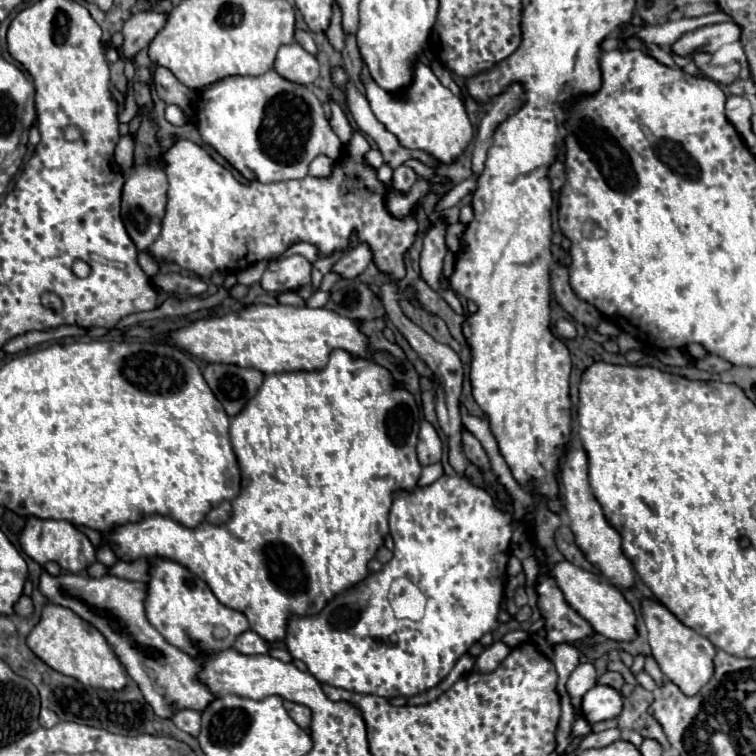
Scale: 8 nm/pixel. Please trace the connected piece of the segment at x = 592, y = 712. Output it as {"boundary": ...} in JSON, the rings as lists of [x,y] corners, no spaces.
{"boundary":[[[596,684],[582,698],[584,718],[588,718],[590,724],[596,724],[600,720],[618,718],[622,712],[622,700],[624,700],[624,696],[618,690],[604,686],[604,684]]]}

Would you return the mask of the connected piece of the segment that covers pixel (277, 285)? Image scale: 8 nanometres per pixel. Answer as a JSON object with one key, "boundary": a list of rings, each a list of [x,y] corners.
{"boundary":[[[296,256],[296,260],[274,260],[264,272],[260,286],[266,292],[288,292],[298,290],[310,282],[312,264],[304,256]]]}

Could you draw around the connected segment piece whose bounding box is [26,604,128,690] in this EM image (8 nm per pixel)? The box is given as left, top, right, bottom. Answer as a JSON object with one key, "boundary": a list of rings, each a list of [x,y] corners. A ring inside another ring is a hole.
{"boundary":[[[46,604],[42,608],[40,622],[26,636],[26,644],[50,668],[64,676],[72,676],[86,686],[96,686],[104,690],[122,690],[128,682],[126,670],[118,662],[106,638],[92,624],[84,622],[78,614],[64,606]]]}

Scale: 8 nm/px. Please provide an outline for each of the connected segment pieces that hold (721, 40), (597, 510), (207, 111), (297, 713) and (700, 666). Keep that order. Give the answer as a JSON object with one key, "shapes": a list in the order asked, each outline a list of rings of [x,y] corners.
{"shapes":[[[[722,22],[722,24],[712,24],[712,26],[702,26],[694,32],[684,34],[672,44],[672,50],[680,56],[694,54],[696,50],[704,52],[716,52],[720,46],[736,42],[740,38],[740,26],[736,22]]],[[[572,448],[568,450],[566,462],[562,466],[562,496],[564,496],[564,508],[566,514],[570,518],[570,528],[574,532],[576,544],[580,546],[580,550],[586,554],[586,558],[600,568],[600,572],[610,578],[616,586],[620,588],[630,588],[634,584],[636,572],[632,570],[632,564],[628,562],[628,558],[624,558],[622,546],[620,546],[620,534],[616,534],[616,530],[606,522],[600,504],[596,502],[590,484],[588,484],[588,462],[586,462],[586,452],[582,448]]],[[[268,70],[262,76],[226,76],[204,86],[198,92],[196,104],[194,116],[202,140],[210,144],[222,158],[226,158],[244,178],[248,178],[248,170],[258,182],[304,178],[308,174],[308,164],[316,156],[324,154],[330,158],[340,158],[342,154],[342,142],[324,118],[322,104],[314,92],[308,86],[282,78],[276,70]]],[[[284,702],[284,708],[288,710],[288,714],[292,714],[294,722],[296,722],[300,728],[308,728],[308,726],[310,726],[312,712],[310,712],[308,706],[302,706],[302,704],[296,704],[296,702]]],[[[644,598],[640,602],[640,612],[644,618],[644,624],[648,628],[648,642],[652,648],[652,656],[660,664],[664,676],[674,682],[684,694],[696,694],[708,678],[712,678],[712,658],[716,654],[716,648],[708,638],[696,634],[692,628],[684,626],[668,608],[664,608],[658,600]]]]}

